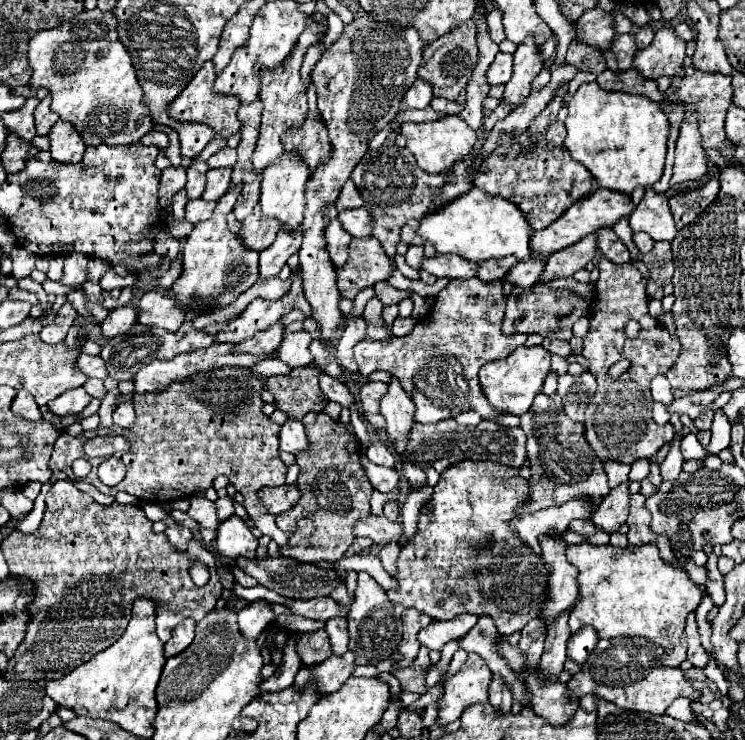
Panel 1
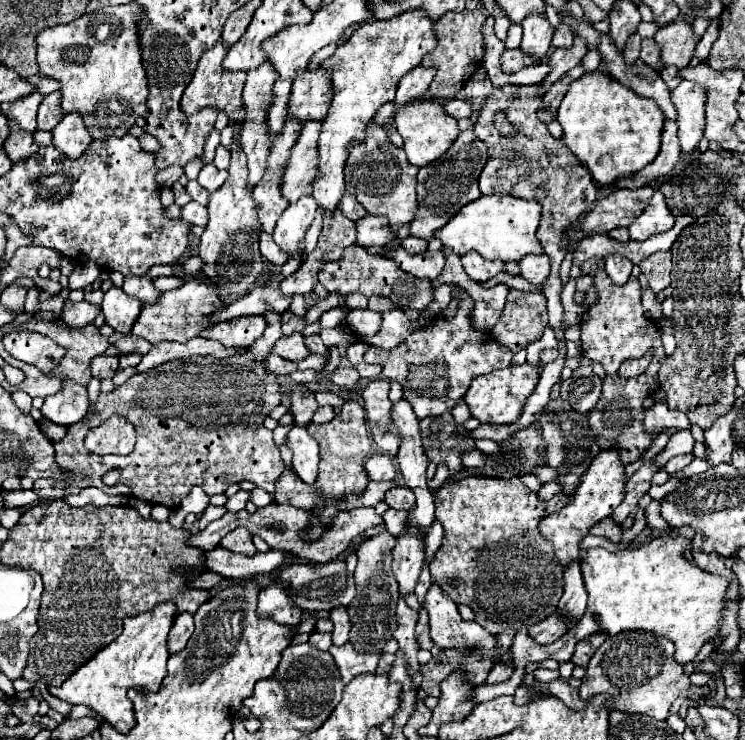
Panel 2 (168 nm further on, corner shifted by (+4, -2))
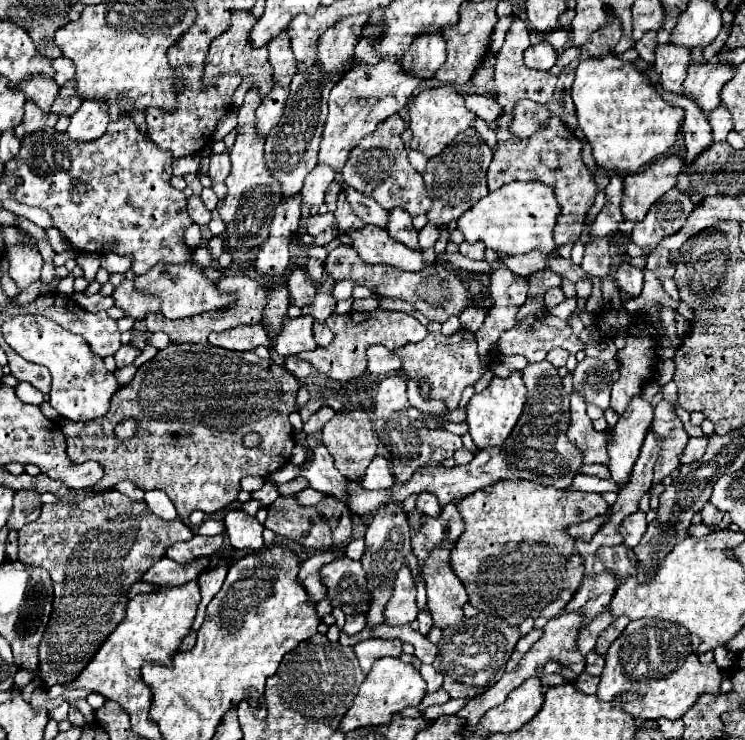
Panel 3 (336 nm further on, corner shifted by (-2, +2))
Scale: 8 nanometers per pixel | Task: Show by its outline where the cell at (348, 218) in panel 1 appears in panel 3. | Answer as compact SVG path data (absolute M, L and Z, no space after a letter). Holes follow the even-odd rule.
M404 209L390 211L390 223L388 223L388 235L398 239L400 243L408 245L410 249L420 249L418 245L418 231L412 225L410 213L404 213Z

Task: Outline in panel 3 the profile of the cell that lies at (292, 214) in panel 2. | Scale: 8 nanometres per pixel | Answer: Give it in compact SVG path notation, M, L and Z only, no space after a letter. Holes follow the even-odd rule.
M316 165L312 173L308 173L302 195L304 195L304 205L308 207L318 207L324 203L324 191L326 187L334 181L336 171L330 165Z

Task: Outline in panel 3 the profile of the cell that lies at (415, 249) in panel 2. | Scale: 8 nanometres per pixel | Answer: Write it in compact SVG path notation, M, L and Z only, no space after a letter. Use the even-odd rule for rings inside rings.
M426 225L426 227L420 231L420 247L422 247L422 249L432 247L438 237L440 237L440 229L438 229L436 225Z

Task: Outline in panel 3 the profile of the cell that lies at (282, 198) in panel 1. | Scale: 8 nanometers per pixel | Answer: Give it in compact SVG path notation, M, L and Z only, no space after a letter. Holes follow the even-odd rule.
M388 57L378 65L356 65L332 91L328 99L328 121L324 127L324 137L320 143L318 161L332 165L340 171L348 159L348 153L370 135L380 121L386 121L400 109L404 109L412 99L418 87L422 85L420 77L412 77L404 67Z

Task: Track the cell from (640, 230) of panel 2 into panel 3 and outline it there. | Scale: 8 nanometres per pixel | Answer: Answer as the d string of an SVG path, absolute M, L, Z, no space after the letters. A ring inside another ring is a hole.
M670 189L658 203L652 205L644 221L634 225L632 241L638 247L654 249L664 237L674 235L684 227L692 209L692 201L688 201L682 191Z

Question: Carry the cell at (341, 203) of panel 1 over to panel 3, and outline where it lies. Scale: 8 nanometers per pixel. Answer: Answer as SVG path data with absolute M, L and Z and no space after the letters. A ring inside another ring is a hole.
M346 189L346 199L352 205L352 209L356 209L356 215L370 225L378 225L382 229L386 229L388 225L388 211L382 209L372 197L366 197L362 193L356 193L354 189Z

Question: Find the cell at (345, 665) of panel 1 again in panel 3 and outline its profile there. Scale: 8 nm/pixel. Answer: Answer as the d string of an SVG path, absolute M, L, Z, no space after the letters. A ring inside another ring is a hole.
M368 639L354 645L358 663L362 673L368 673L372 663L380 657L400 657L402 655L402 641L400 639Z

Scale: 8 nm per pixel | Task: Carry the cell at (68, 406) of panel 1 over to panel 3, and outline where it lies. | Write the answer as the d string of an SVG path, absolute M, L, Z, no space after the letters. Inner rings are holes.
M42 315L8 317L2 325L6 343L24 359L42 363L52 373L50 405L70 421L92 421L104 417L110 409L110 399L122 387L112 371L106 369L102 357L94 355L84 337L60 327L54 319Z

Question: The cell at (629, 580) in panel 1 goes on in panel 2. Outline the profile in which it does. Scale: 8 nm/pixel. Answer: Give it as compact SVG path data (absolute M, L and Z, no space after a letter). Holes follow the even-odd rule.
M670 533L668 537L652 539L648 545L638 549L624 549L616 553L610 553L606 549L588 549L588 561L580 563L588 591L588 609L584 617L572 627L570 633L564 633L564 637L550 645L538 645L528 635L528 629L520 629L510 647L514 657L514 675L510 677L512 681L498 685L478 685L476 701L482 703L498 695L514 695L516 687L520 686L520 681L524 678L528 663L540 663L547 659L568 661L574 653L574 645L596 633L612 637L622 631L646 631L652 635L668 637L676 647L674 659L680 665L690 663L704 641L718 635L718 619L726 599L728 579L710 575L700 567L688 563L682 557L682 549L686 545L686 537Z

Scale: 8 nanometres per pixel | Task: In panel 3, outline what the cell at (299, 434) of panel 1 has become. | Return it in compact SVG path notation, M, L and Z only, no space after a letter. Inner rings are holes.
M322 445L314 449L314 457L310 463L304 465L302 475L310 481L312 489L328 493L342 503L348 503L348 479L340 475L340 471L334 467L332 455Z

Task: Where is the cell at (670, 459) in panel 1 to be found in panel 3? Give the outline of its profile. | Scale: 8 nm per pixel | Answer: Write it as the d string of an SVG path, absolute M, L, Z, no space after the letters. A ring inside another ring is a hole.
M702 435L702 437L690 437L690 443L684 451L684 457L682 457L682 463L694 463L698 461L704 451L706 451L706 443L708 443L708 437Z

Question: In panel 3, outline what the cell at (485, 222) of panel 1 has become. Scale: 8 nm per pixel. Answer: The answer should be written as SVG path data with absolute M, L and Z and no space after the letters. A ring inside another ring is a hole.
M516 181L480 199L472 209L468 209L468 213L464 213L458 219L458 229L464 233L468 243L482 241L486 247L494 249L498 255L500 253L524 255L530 251L550 253L556 249L552 231L554 231L558 213L560 213L560 205L550 185L542 185L540 181L530 181L530 183Z

